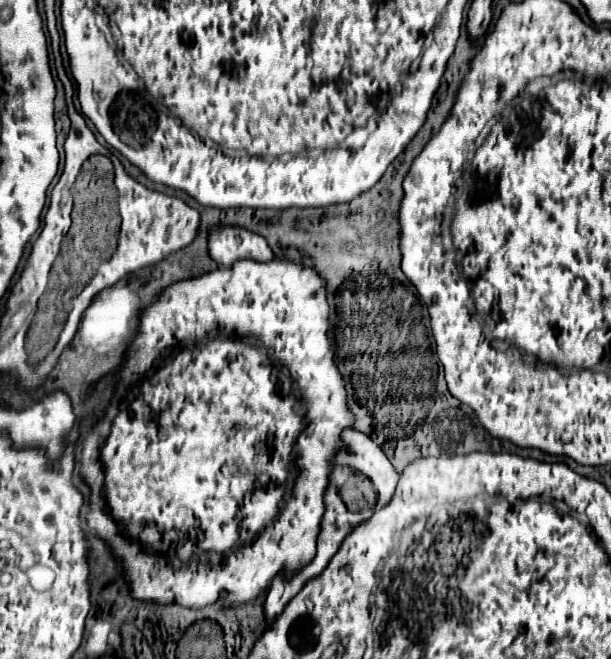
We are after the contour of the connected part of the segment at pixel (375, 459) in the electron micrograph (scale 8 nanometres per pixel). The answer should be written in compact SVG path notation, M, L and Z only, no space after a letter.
M345 428L341 432L341 442L345 442L345 464L351 464L373 482L373 490L377 494L373 508L377 510L385 506L391 500L399 478L385 452L357 428Z

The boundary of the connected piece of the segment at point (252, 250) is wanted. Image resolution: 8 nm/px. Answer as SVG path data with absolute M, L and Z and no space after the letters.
M221 226L213 230L209 236L209 254L223 268L231 268L233 262L245 258L255 262L275 260L275 254L263 236L237 226Z

